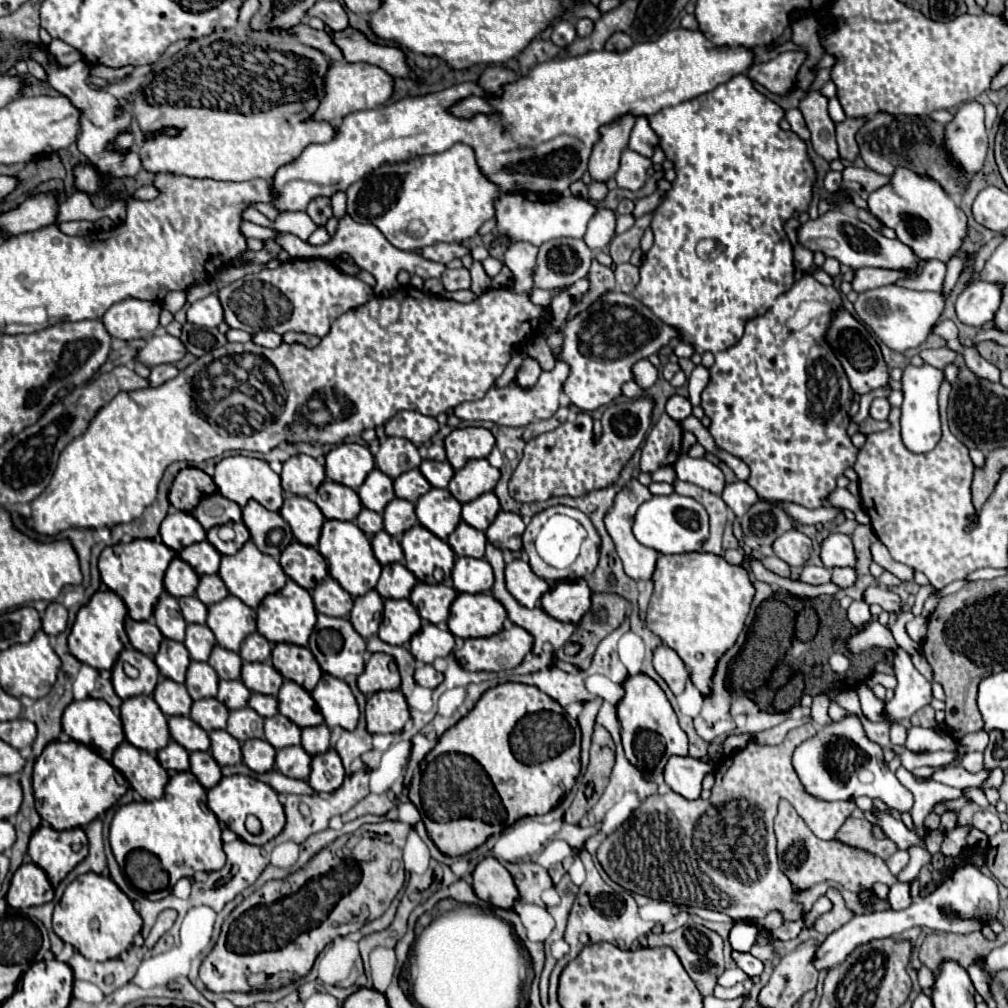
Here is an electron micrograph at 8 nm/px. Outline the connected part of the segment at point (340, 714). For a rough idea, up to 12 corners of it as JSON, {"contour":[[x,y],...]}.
{"contour":[[322,674],[312,696],[328,728],[356,728],[360,710],[344,680]]}

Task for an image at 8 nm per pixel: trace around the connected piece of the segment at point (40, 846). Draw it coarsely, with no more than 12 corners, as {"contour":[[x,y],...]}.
{"contour":[[40,826],[28,854],[58,886],[88,856],[82,828]]}

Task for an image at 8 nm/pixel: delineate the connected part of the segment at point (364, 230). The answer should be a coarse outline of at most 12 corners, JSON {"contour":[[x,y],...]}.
{"contour":[[344,214],[322,246],[280,232],[276,242],[298,260],[352,260],[390,296],[398,270],[440,278],[444,264],[394,248],[372,224]]}

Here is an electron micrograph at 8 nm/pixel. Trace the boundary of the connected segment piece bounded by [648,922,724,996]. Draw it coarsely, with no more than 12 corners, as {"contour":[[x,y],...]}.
{"contour":[[688,922],[650,934],[648,946],[668,946],[702,996],[724,972],[722,938]]}

